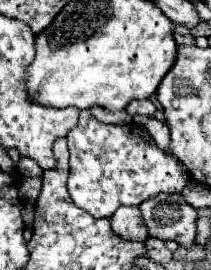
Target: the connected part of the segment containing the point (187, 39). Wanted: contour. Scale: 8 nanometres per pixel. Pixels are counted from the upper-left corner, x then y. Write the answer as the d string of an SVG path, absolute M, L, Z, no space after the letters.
M175 24L175 42L181 46L181 44L195 44L195 38L193 34L185 28L185 26L179 26Z

